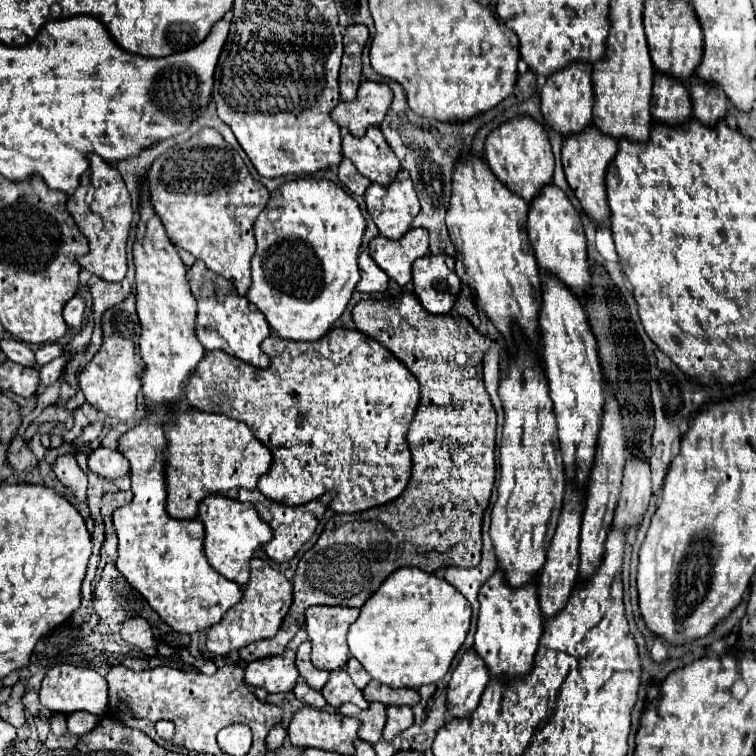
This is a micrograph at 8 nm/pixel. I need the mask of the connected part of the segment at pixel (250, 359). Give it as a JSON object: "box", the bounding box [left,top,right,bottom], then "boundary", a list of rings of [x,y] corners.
{"box":[187,260,271,368],"boundary":[[[197,260],[189,268],[187,280],[189,280],[193,296],[197,298],[197,324],[195,324],[197,330],[195,332],[199,342],[205,346],[205,350],[223,350],[229,356],[235,356],[251,366],[267,368],[269,358],[261,352],[259,346],[269,336],[271,326],[267,326],[267,320],[263,318],[263,314],[259,314],[259,310],[255,310],[255,306],[251,306],[247,298],[239,298],[235,286],[229,280],[211,272],[201,260]]]}

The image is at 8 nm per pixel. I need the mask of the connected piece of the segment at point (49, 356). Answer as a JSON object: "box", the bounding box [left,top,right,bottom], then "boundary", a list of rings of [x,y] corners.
{"box":[35,344,63,368],"boundary":[[[45,344],[45,346],[41,346],[41,348],[35,352],[35,362],[37,362],[37,366],[41,368],[41,366],[45,366],[47,362],[55,360],[57,356],[61,356],[61,352],[63,352],[63,346],[59,346],[59,344]]]}

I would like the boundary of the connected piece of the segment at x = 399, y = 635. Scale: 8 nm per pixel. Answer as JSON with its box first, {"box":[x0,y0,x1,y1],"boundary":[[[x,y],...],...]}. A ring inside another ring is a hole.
{"box":[347,568,471,688],"boundary":[[[399,568],[395,570],[383,586],[363,604],[361,614],[355,624],[351,624],[347,634],[347,644],[351,654],[361,662],[361,666],[371,674],[373,680],[387,684],[391,688],[419,688],[423,684],[439,682],[461,648],[471,620],[471,606],[465,596],[455,590],[447,580],[435,574],[423,572],[419,568]]]}

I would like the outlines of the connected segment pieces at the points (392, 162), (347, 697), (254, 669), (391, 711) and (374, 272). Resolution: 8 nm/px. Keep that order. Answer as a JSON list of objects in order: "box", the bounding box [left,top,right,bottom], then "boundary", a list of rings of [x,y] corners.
[{"box":[343,126,399,186],"boundary":[[[369,126],[363,138],[351,134],[343,136],[343,156],[349,158],[363,176],[379,186],[391,184],[399,172],[399,160],[377,126]]]},{"box":[321,670,369,708],"boundary":[[[333,670],[327,684],[323,686],[321,694],[325,696],[327,704],[333,708],[339,708],[345,702],[353,702],[359,708],[367,708],[369,702],[363,698],[363,692],[355,688],[355,684],[351,682],[351,676],[347,674],[347,670]]]},{"box":[245,650,299,692],"boundary":[[[285,650],[277,656],[259,658],[247,664],[245,668],[245,682],[263,688],[265,692],[291,692],[295,688],[295,682],[299,678],[299,672],[295,668],[295,652]]]},{"box":[383,706,413,740],"boundary":[[[391,706],[387,708],[387,724],[383,730],[385,740],[393,740],[397,734],[407,730],[413,724],[413,712],[409,706]]]},{"box":[357,252,389,294],"boundary":[[[367,252],[359,254],[359,272],[361,280],[357,284],[357,292],[373,294],[373,292],[385,292],[389,288],[389,278],[379,270],[379,266],[373,262],[373,258]]]}]

